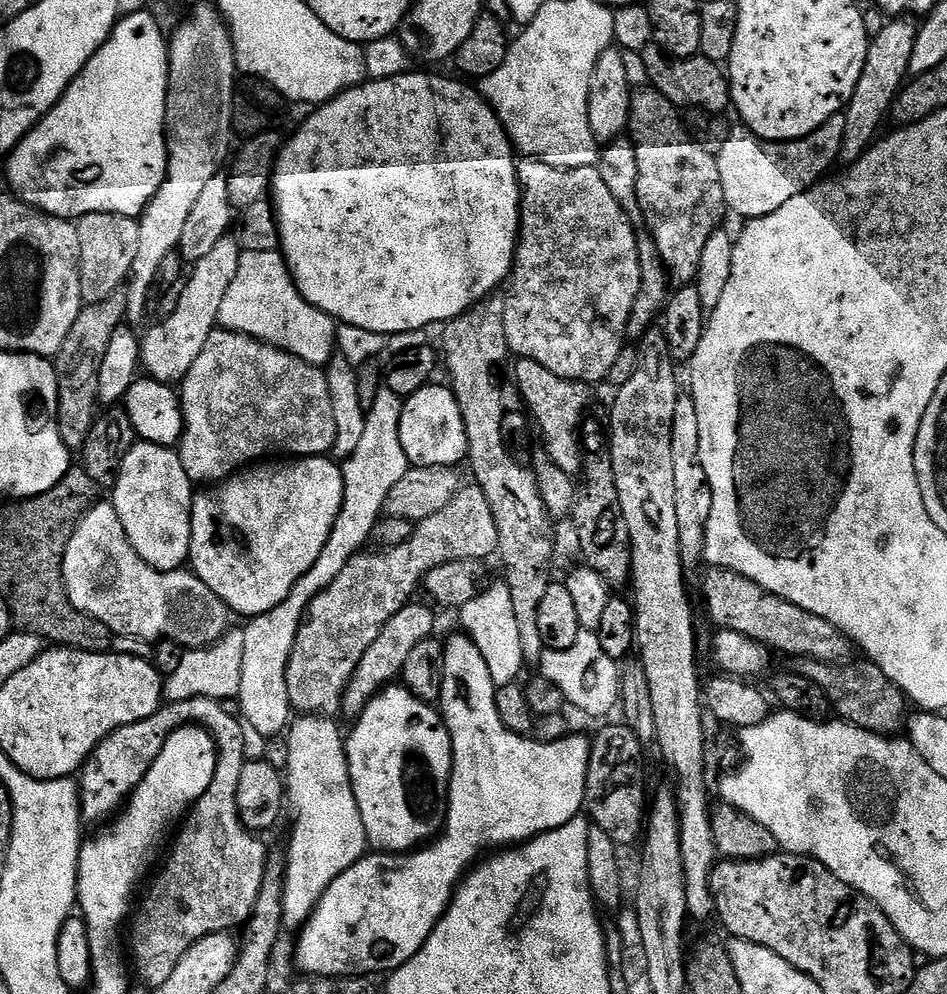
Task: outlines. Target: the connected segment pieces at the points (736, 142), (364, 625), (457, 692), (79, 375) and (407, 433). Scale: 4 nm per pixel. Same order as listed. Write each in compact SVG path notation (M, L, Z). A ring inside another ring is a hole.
M843 114L831 116L818 130L800 140L762 140L747 130L729 131L726 142L720 147L716 156L718 174L722 174L722 194L729 213L737 212L745 221L760 220L766 214L774 214L778 206L786 206L790 198L802 194L807 188L821 183L829 175L832 163L837 163L840 154L840 143L846 134L846 118Z
M475 486L461 487L438 514L430 514L430 518L419 521L413 527L410 538L400 546L383 550L361 550L357 552L346 566L342 566L342 574L325 584L323 590L308 600L308 611L300 624L289 664L286 666L286 687L289 690L289 701L297 713L306 716L335 717L341 711L344 702L344 691L358 666L362 662L362 654L370 650L374 638L382 634L382 626L398 614L413 599L412 596L423 585L426 574L434 570L434 566L442 566L446 562L459 560L487 561L487 556L497 555L500 542L498 526L494 522L494 514L486 500L486 494Z
M459 635L450 637L444 644L444 671L442 672L438 701L439 711L444 717L444 725L447 726L452 739L452 779L448 782L448 815L444 818L442 834L437 835L427 846L421 846L410 852L365 855L364 859L354 866L350 866L350 870L346 870L338 878L332 880L332 885L326 890L326 894L322 894L322 898L316 903L316 909L312 912L311 918L298 932L300 941L296 944L296 964L301 968L299 971L303 975L368 978L373 975L371 972L384 972L383 974L395 972L397 968L401 968L403 964L410 962L410 958L414 958L414 954L420 952L421 946L430 938L436 923L443 918L444 911L447 910L448 904L452 900L452 893L456 891L460 881L464 879L469 869L481 857L493 850L504 850L509 846L519 846L524 841L532 840L535 836L540 836L552 828L562 826L573 820L575 816L581 815L584 808L584 795L586 794L586 774L590 762L590 750L592 749L591 739L587 735L584 737L569 734L553 744L540 744L534 739L525 738L506 730L506 726L502 726L502 718L498 718L498 706L496 705L498 685L494 678L490 678L486 658L482 658L482 652L478 650L478 646L468 635Z
M124 290L97 304L84 304L78 314L78 322L74 322L70 334L66 334L66 342L62 342L62 350L54 358L60 399L58 430L62 434L62 442L70 450L83 449L86 438L90 438L90 430L96 425L96 408L100 404L98 374L102 370L106 345L110 343L110 334L121 328L127 315L128 294Z
M439 382L426 385L413 396L404 400L402 410L402 422L398 426L398 434L402 438L402 450L406 450L406 458L409 465L417 468L450 468L455 469L456 464L463 465L468 455L468 439L466 438L466 426L462 422L460 407L451 387L444 388Z

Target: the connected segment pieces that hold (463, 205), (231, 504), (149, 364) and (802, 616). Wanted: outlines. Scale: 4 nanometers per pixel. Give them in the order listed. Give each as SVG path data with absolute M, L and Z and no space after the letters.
M409 70L402 76L386 78L385 80L368 80L365 83L356 85L355 88L348 88L335 96L333 100L328 100L325 104L319 105L304 120L304 125L293 134L287 137L286 143L280 149L280 159L276 161L276 171L272 173L272 187L270 189L270 199L276 210L276 221L280 227L280 246L285 262L292 275L292 280L296 284L296 289L310 302L312 308L320 308L326 314L330 314L332 319L340 324L350 326L362 326L362 330L374 330L385 334L398 333L404 331L418 331L420 329L431 329L431 324L443 325L454 317L460 316L466 309L473 308L479 300L486 296L491 296L497 291L500 283L503 285L509 279L512 265L516 263L516 246L520 239L520 177L516 174L517 157L514 155L514 145L508 139L508 132L502 126L502 122L496 116L493 108L484 100L475 87L467 88L464 84L459 84L456 80L447 80L444 76L427 76L424 72Z
M306 456L273 464L276 464L273 468L249 467L207 490L197 491L192 501L191 571L199 580L206 582L206 586L210 586L210 590L214 590L214 594L218 594L218 598L222 598L222 602L226 602L226 606L233 613L241 612L242 615L246 616L245 618L253 618L274 610L279 603L282 603L289 596L292 590L298 587L302 574L306 574L306 570L310 570L310 566L314 566L314 562L318 562L318 554L322 554L322 546L326 546L326 542L334 530L334 522L342 510L342 502L344 501L344 469L335 459L328 456Z
M235 235L223 236L198 263L191 265L187 273L187 289L183 291L178 306L164 316L165 320L161 324L156 324L148 333L143 333L140 341L140 363L151 379L175 385L183 381L190 366L198 362L198 354L202 354L206 338L217 331L222 301L226 299L230 285L238 275L241 251L240 241Z
M708 566L703 572L704 608L717 624L717 629L746 634L746 638L765 644L773 653L785 652L800 660L821 660L831 664L847 661L851 657L848 656L852 652L849 633L826 622L826 618L818 618L818 614L810 614L810 610L802 610L802 606L786 602L786 598L775 596L734 570Z

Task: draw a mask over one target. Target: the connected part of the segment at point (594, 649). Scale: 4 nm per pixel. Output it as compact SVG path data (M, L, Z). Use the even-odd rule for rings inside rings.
M581 630L578 642L570 650L546 650L538 665L539 675L544 676L558 690L562 690L565 701L572 704L580 712L588 716L608 716L617 711L620 702L620 678L622 668L617 661L602 650L602 642L598 642L596 633Z

